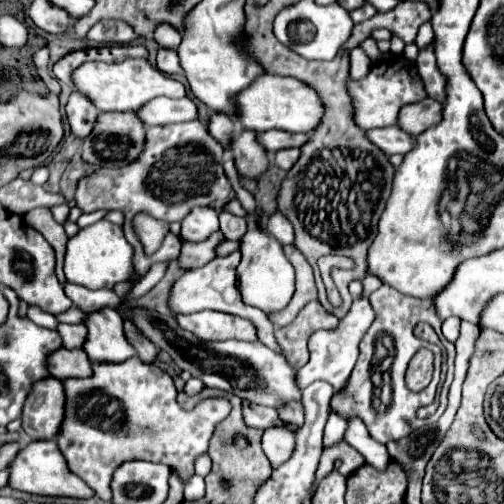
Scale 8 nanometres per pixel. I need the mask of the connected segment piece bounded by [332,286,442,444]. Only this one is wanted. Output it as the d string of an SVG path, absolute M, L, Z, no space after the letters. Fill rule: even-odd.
M380 286L376 292L370 294L368 300L370 300L370 306L374 308L376 318L360 342L360 356L352 376L348 378L348 384L332 396L332 410L340 414L342 418L360 416L360 420L368 428L368 434L376 442L388 444L390 440L400 440L408 436L416 428L412 424L412 420L416 420L416 410L434 400L438 378L440 378L442 354L438 346L418 340L412 334L412 330L418 322L428 322L432 324L432 328L440 328L442 320L438 318L432 300L404 296L388 286ZM420 348L428 348L434 352L434 380L424 390L412 392L406 386L404 374L406 374L408 362Z

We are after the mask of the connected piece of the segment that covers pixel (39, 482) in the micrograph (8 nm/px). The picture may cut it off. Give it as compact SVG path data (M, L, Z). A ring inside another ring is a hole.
M36 440L30 442L26 448L22 448L10 466L10 486L14 490L38 494L38 496L68 496L78 500L86 500L94 496L94 490L82 478L78 478L68 470L66 458L62 456L56 440Z

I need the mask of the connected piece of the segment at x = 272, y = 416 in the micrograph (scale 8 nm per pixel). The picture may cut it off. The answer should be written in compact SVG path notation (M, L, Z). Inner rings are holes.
M244 400L244 406L242 406L242 414L244 414L244 424L250 426L250 428L268 428L270 424L276 424L280 422L278 420L278 414L272 410L272 408L266 408L266 406L258 406L258 404L252 404L248 400Z

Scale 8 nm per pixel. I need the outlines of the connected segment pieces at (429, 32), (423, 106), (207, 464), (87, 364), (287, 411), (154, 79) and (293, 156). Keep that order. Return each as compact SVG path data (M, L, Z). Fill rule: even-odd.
M430 21L424 23L418 31L415 43L419 49L422 49L430 44L434 39L434 33Z
M426 98L424 102L416 102L416 106L404 106L400 112L398 126L402 130L408 130L408 134L422 134L430 126L440 124L442 120L442 104Z
M207 453L200 456L195 464L194 470L195 474L202 476L203 478L208 475L212 467L212 461Z
M60 348L48 358L50 374L58 380L66 378L90 378L92 376L92 362L84 354L84 350L66 350Z
M290 402L288 406L280 408L280 418L290 422L290 424L296 424L296 426L302 426L304 424L304 406L302 402Z
M126 58L116 64L86 62L74 72L74 86L82 94L90 94L92 102L102 112L124 112L124 110L136 112L140 106L144 106L146 102L150 102L156 96L168 96L168 98L186 96L186 88L182 82L174 80L168 74L162 74L146 58Z
M288 148L288 150L278 150L274 156L274 164L282 170L290 170L296 160L300 158L300 150L298 148Z

